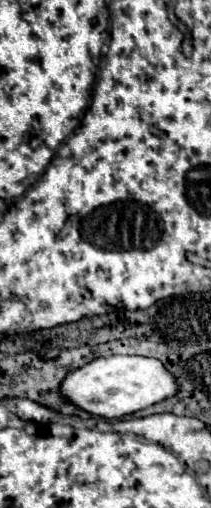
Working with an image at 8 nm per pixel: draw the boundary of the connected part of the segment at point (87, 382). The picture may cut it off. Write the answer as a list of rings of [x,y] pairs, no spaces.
[[[108,356],[96,358],[72,372],[60,384],[60,396],[80,410],[102,418],[122,418],[160,400],[174,396],[178,384],[174,376],[156,358],[144,356]]]

